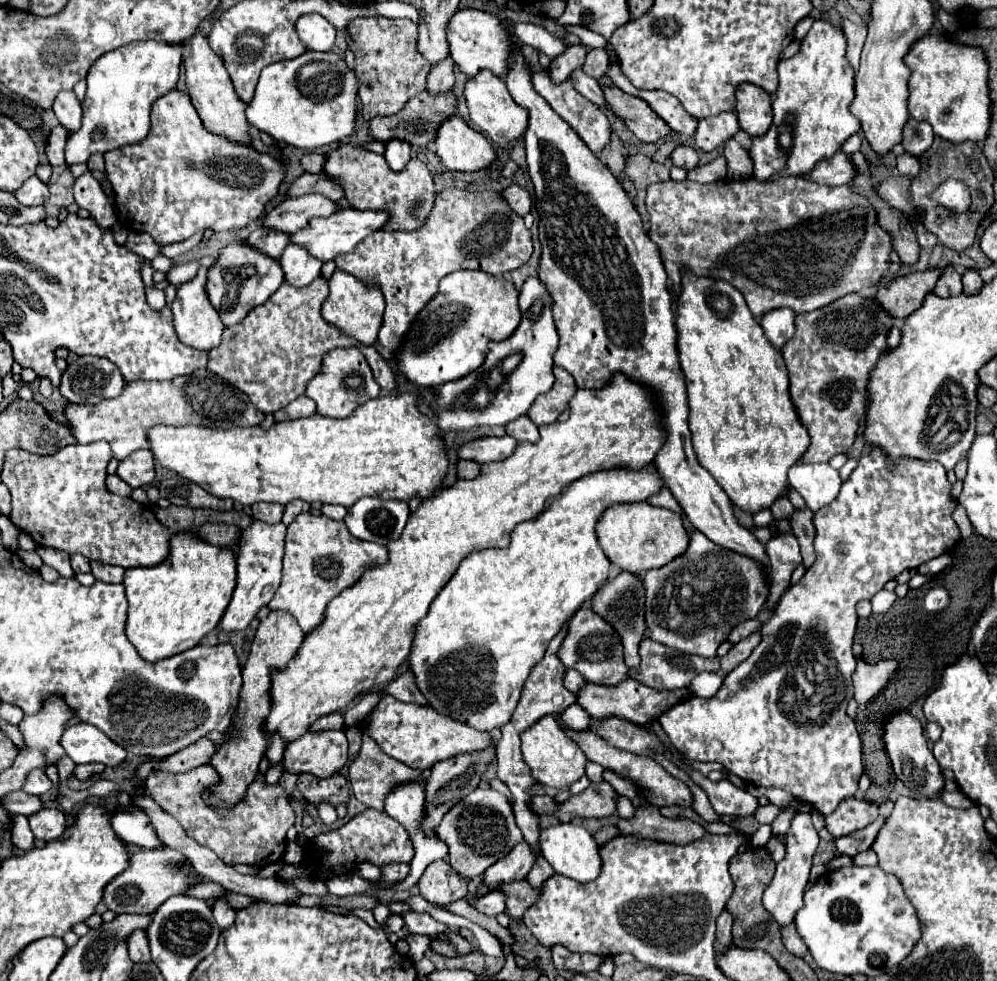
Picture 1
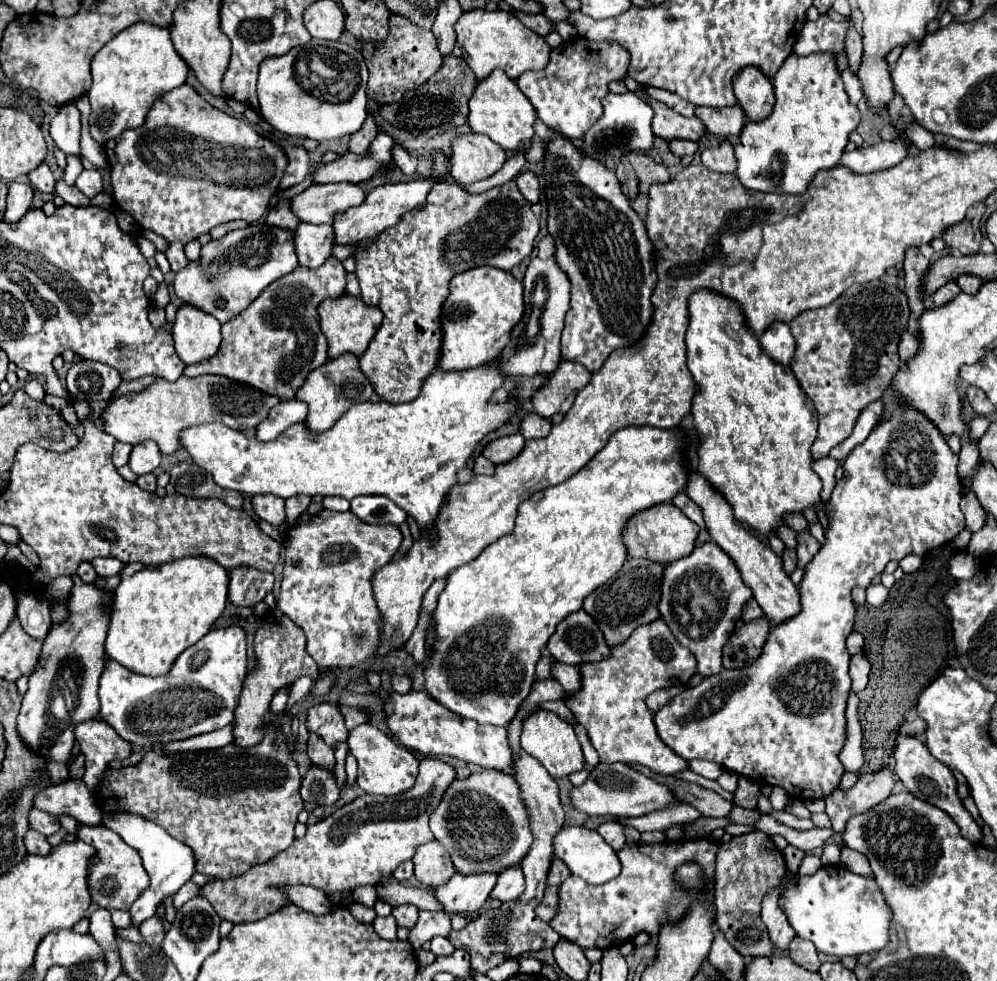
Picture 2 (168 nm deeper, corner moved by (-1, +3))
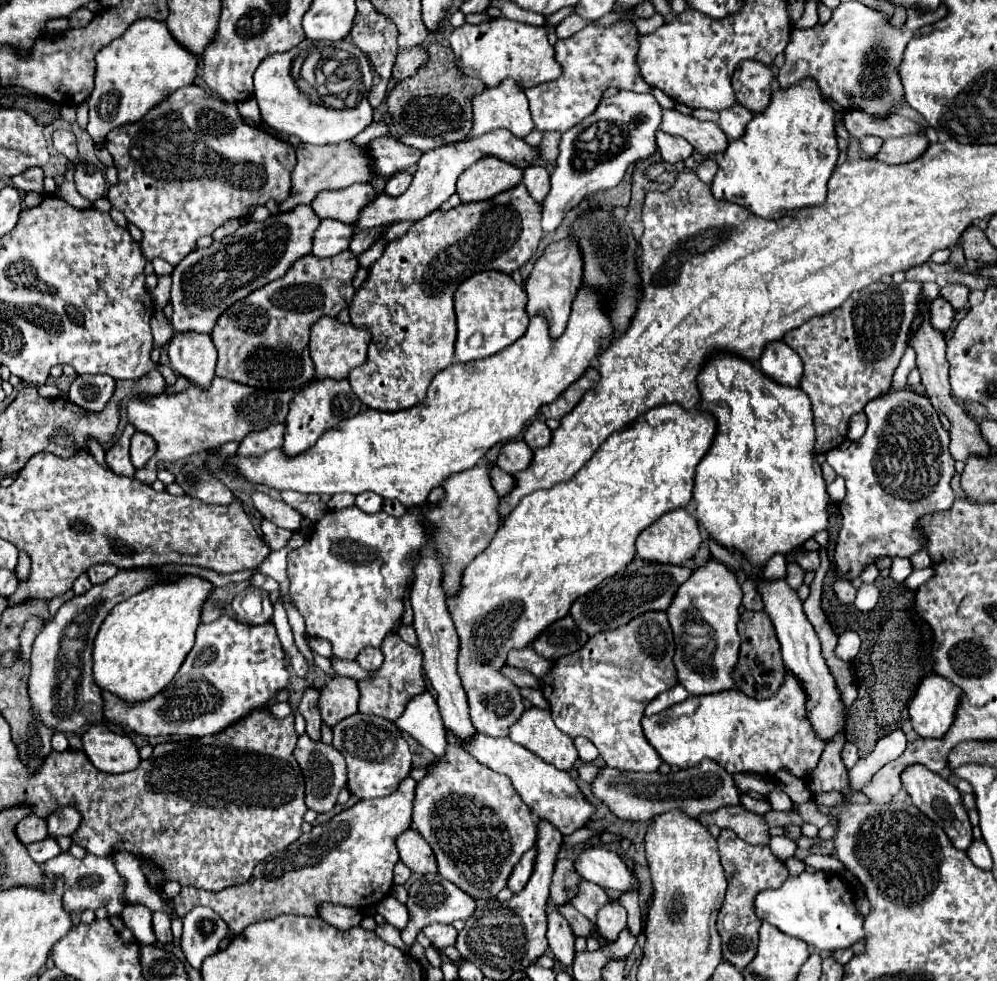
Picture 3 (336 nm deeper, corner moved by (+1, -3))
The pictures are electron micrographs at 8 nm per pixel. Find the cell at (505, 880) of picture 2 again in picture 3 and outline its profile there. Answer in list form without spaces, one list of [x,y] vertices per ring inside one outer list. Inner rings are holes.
[[[532,847],[532,849],[522,857],[522,861],[514,867],[514,873],[510,875],[510,881],[506,883],[506,887],[508,887],[514,895],[516,895],[516,893],[520,893],[520,891],[524,889],[524,885],[526,885],[526,881],[528,881],[530,873],[532,873],[534,857],[536,857],[536,849]]]

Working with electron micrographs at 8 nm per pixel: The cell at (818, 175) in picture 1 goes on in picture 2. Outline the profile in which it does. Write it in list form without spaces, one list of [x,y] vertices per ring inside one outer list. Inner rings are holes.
[[[898,137],[896,141],[880,141],[872,147],[858,147],[852,153],[844,153],[840,159],[840,165],[856,169],[858,173],[888,169],[900,163],[908,155],[908,143],[910,141],[904,141]]]

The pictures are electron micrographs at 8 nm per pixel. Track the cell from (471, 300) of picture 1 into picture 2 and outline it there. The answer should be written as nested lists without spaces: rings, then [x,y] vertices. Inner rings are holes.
[[[476,267],[456,275],[450,283],[450,295],[442,309],[444,345],[440,365],[446,371],[472,369],[496,359],[512,339],[512,329],[524,313],[522,283],[510,271],[496,267]]]

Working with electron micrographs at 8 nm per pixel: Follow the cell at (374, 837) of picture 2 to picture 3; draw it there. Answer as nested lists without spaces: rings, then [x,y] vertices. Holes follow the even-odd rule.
[[[406,777],[392,795],[358,801],[354,807],[334,815],[328,823],[312,827],[310,833],[304,833],[288,849],[258,863],[250,881],[242,885],[222,891],[182,887],[172,899],[176,915],[182,919],[192,907],[204,905],[214,909],[230,925],[232,935],[240,935],[252,923],[276,919],[286,913],[316,917],[316,909],[324,901],[354,909],[378,905],[390,893],[392,869],[400,861],[396,839],[412,827],[416,785],[412,777]]]

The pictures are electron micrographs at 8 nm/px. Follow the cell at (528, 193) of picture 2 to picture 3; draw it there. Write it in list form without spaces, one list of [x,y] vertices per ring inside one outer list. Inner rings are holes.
[[[530,165],[524,169],[524,179],[522,183],[526,185],[528,193],[542,203],[546,199],[546,193],[550,191],[550,175],[542,165]]]

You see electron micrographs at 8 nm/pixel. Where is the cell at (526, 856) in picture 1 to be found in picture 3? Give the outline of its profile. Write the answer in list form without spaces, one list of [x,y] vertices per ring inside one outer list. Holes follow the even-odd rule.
[[[430,873],[430,875],[422,875],[418,881],[412,883],[412,887],[408,889],[408,911],[410,911],[410,921],[406,925],[406,929],[402,931],[402,941],[406,943],[406,947],[412,947],[414,937],[418,935],[418,931],[430,923],[452,923],[452,921],[466,921],[474,911],[476,911],[476,901],[474,897],[470,897],[468,893],[462,893],[462,889],[458,889],[454,883],[446,881],[444,877]]]

